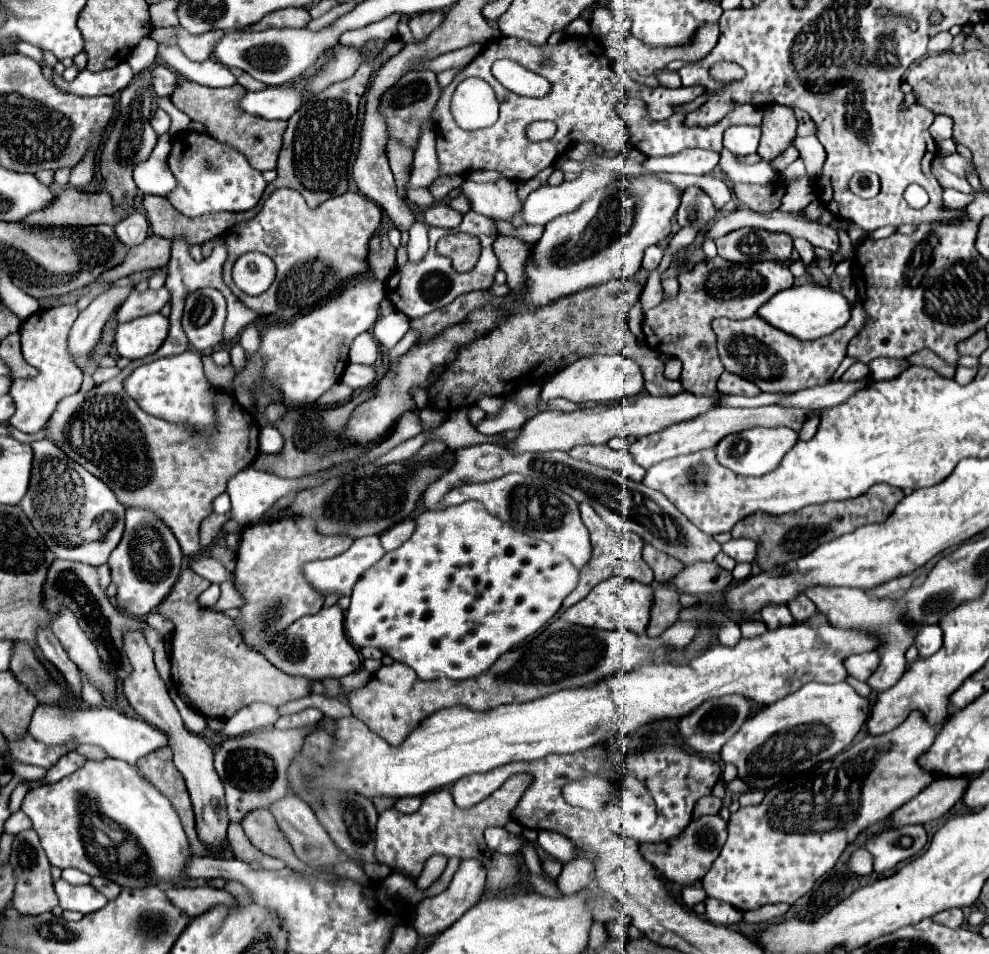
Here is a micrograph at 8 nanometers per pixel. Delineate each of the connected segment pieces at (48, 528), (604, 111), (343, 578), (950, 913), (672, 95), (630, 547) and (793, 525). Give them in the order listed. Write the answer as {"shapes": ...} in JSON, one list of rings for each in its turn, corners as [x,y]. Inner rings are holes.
{"shapes":[[[[49,438],[35,440],[29,444],[33,448],[33,464],[31,464],[31,482],[25,498],[21,500],[23,512],[29,516],[33,528],[39,532],[39,536],[45,540],[47,548],[55,554],[55,558],[61,560],[75,560],[89,566],[101,566],[107,562],[109,554],[117,544],[121,542],[123,530],[125,530],[125,508],[119,504],[113,492],[105,488],[105,484],[89,474],[81,464],[71,460],[57,444],[53,444]]],[[[497,38],[483,48],[483,52],[463,70],[443,90],[437,106],[433,108],[433,124],[437,130],[437,158],[439,158],[439,176],[463,176],[473,170],[499,170],[511,180],[529,180],[535,178],[541,170],[551,166],[567,148],[577,140],[589,140],[599,144],[603,150],[621,150],[627,140],[627,130],[623,120],[619,118],[615,106],[623,100],[625,90],[613,84],[615,72],[607,58],[595,58],[587,48],[583,38],[567,38],[557,46],[533,46],[527,40],[517,38]],[[509,58],[523,68],[547,78],[551,82],[551,90],[543,98],[517,96],[515,92],[503,88],[491,74],[491,66],[495,60]],[[465,78],[483,78],[495,90],[499,100],[499,120],[485,130],[467,132],[461,130],[451,112],[449,102],[451,94],[460,81]],[[535,120],[551,120],[557,124],[557,132],[553,138],[533,144],[525,136],[527,124]]],[[[365,536],[355,540],[353,546],[341,556],[305,564],[303,572],[309,584],[313,584],[325,596],[331,592],[349,596],[361,574],[377,564],[383,556],[385,550],[381,548],[379,536]]],[[[949,908],[945,912],[939,912],[937,916],[933,916],[933,920],[937,924],[943,924],[943,926],[949,926],[949,928],[957,928],[965,922],[965,914],[961,908]]],[[[639,84],[639,94],[645,96],[647,100],[651,100],[651,118],[655,120],[665,120],[669,116],[675,114],[675,108],[677,106],[683,106],[691,100],[695,100],[697,96],[705,94],[705,88],[663,88],[663,86],[657,86],[657,88],[649,88],[649,86],[643,86]]],[[[583,502],[581,506],[581,520],[583,524],[587,526],[589,534],[591,534],[591,546],[593,546],[593,556],[591,556],[591,562],[581,570],[581,578],[579,578],[579,584],[577,588],[565,598],[563,602],[563,608],[569,608],[573,604],[577,604],[579,600],[583,600],[593,586],[597,586],[599,582],[603,582],[605,578],[611,578],[611,576],[621,576],[621,578],[627,578],[627,580],[637,580],[637,582],[643,582],[643,584],[651,584],[653,582],[653,570],[645,564],[645,560],[641,558],[641,548],[643,548],[643,540],[637,536],[637,534],[629,534],[629,532],[615,532],[613,528],[609,528],[599,516],[597,512],[587,504]]],[[[875,484],[873,488],[869,488],[869,492],[865,496],[853,498],[853,500],[843,500],[843,502],[827,502],[827,504],[817,504],[817,506],[805,506],[799,512],[789,512],[785,516],[769,516],[763,512],[755,512],[753,516],[747,516],[745,520],[739,520],[735,524],[735,528],[731,530],[733,538],[751,538],[751,540],[759,540],[759,554],[757,554],[757,562],[763,570],[771,570],[775,568],[775,564],[779,562],[787,562],[787,560],[797,560],[809,552],[813,552],[813,548],[839,538],[841,534],[853,532],[859,526],[865,524],[877,524],[877,522],[885,522],[893,508],[905,498],[901,488],[893,488],[887,484]]]]}

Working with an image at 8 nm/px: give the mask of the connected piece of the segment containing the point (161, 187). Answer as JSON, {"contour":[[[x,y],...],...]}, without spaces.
{"contour":[[[163,134],[149,160],[135,166],[133,180],[141,190],[141,194],[153,194],[165,198],[169,196],[169,192],[173,192],[173,188],[177,188],[177,180],[167,164],[169,152],[171,152],[171,134]]]}

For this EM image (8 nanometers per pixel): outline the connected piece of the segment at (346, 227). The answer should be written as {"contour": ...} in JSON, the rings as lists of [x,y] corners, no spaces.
{"contour":[[[279,188],[267,198],[263,210],[253,220],[233,226],[233,230],[223,236],[229,258],[239,258],[247,252],[267,254],[277,266],[273,284],[259,296],[247,296],[237,290],[231,276],[225,276],[225,282],[233,294],[259,316],[277,316],[285,322],[293,320],[299,314],[311,312],[313,306],[323,304],[331,294],[339,294],[349,280],[369,272],[369,238],[379,228],[381,216],[381,208],[363,194],[345,192],[309,210],[297,190]]]}

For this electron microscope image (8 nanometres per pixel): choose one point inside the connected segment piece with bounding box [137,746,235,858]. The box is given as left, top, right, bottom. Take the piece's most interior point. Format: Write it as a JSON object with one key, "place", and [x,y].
{"place":[158,768]}

